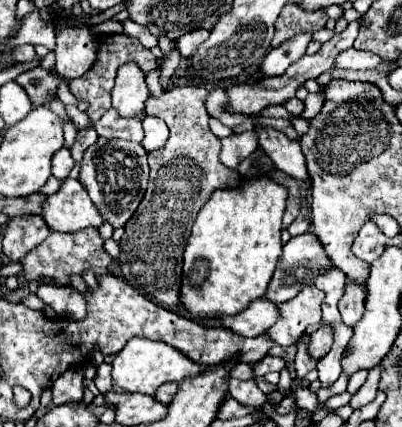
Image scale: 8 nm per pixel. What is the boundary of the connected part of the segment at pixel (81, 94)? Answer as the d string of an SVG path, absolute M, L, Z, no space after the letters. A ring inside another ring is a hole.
M118 32L118 34L98 34L96 42L98 42L98 50L96 50L96 62L92 64L92 68L90 68L84 76L74 78L74 80L68 82L70 92L72 92L78 100L82 100L82 102L88 104L86 114L88 114L88 118L90 118L90 124L96 124L96 122L102 118L102 114L110 108L110 92L112 92L112 86L114 86L116 70L118 70L122 64L134 62L134 64L140 66L140 70L142 70L144 74L150 74L152 70L160 70L160 68L162 68L160 62L158 62L158 58L156 58L148 48L144 48L136 38L130 38L130 36L126 36L124 32Z

